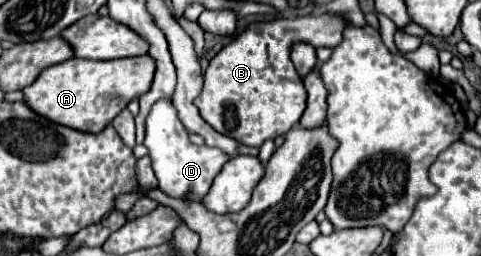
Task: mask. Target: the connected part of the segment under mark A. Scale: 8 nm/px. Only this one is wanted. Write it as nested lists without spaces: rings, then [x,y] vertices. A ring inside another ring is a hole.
[[[133,57],[133,59],[113,59],[113,61],[91,61],[91,59],[67,59],[59,65],[47,67],[41,71],[39,79],[33,81],[33,85],[23,89],[23,101],[33,109],[37,115],[57,123],[65,125],[83,133],[99,133],[103,131],[105,125],[113,121],[113,117],[127,107],[127,103],[135,97],[141,97],[143,91],[149,91],[149,83],[153,81],[153,61],[143,57]]]

